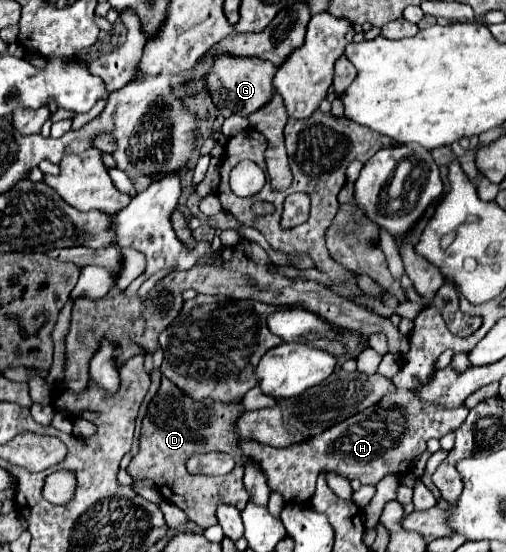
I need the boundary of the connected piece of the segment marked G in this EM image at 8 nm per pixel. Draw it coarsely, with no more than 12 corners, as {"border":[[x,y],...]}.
{"border":[[221,55],[207,77],[223,117],[247,117],[275,93],[277,67]]}

